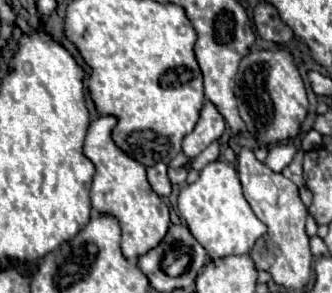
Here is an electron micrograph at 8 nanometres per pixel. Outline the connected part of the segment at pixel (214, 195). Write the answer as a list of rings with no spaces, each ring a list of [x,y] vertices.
[[[221,160],[209,162],[201,170],[199,180],[181,190],[177,208],[179,214],[185,218],[193,236],[205,246],[211,258],[221,258],[229,254],[247,254],[253,248],[255,240],[267,230],[267,226],[255,216],[249,202],[245,200],[237,170]]]

